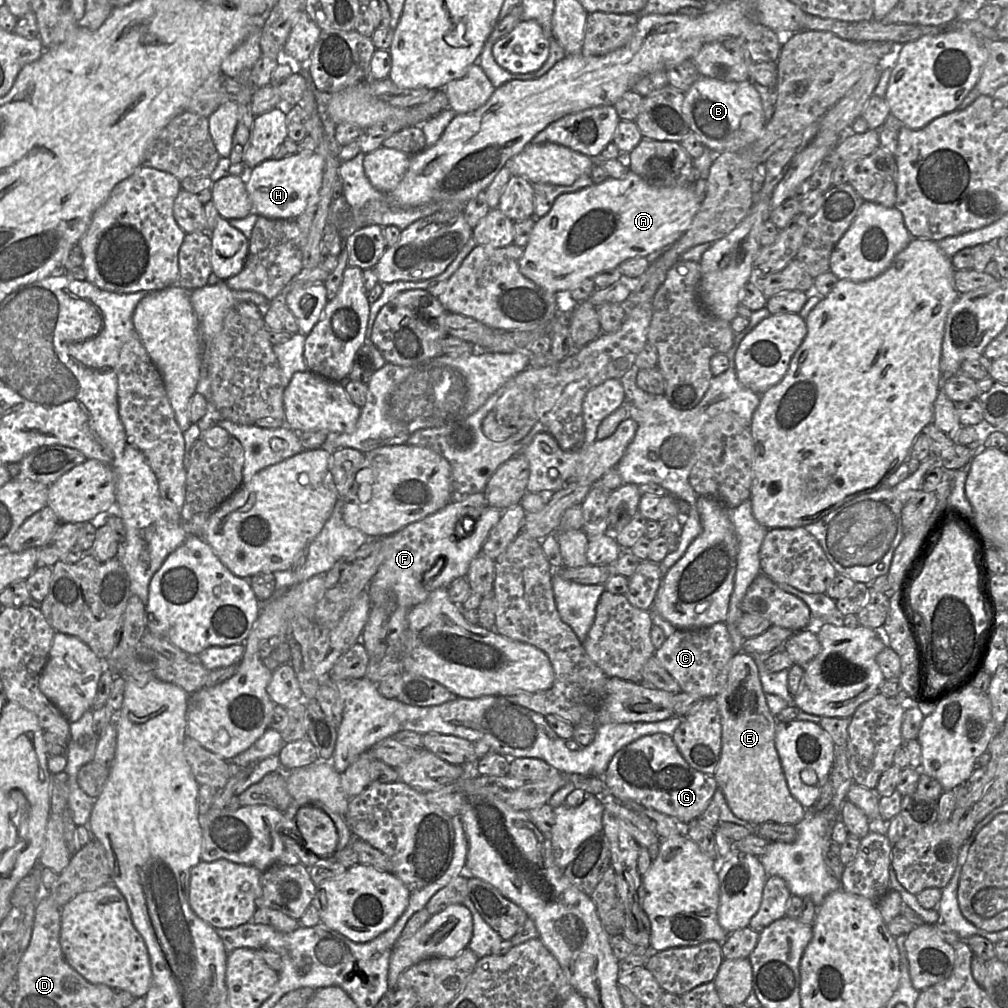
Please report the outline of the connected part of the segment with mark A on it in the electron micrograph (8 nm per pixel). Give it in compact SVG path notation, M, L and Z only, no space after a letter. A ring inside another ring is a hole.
M631 170L622 179L608 177L602 183L562 194L556 198L551 210L536 220L519 260L519 270L526 278L546 291L571 291L585 279L592 279L600 272L617 268L628 259L647 257L672 245L689 228L702 201L703 197L696 196L692 184L674 187L655 186ZM553 219L558 220L555 228L551 227Z

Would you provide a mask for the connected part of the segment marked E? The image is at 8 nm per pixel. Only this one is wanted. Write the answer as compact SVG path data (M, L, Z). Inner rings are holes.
M736 653L723 690L714 697L722 725L721 753L714 773L727 805L739 819L759 825L765 822L796 825L806 809L791 795L775 747L776 719L770 712L753 656Z

